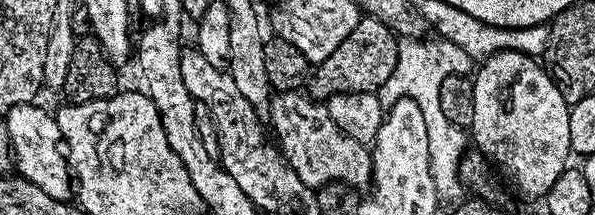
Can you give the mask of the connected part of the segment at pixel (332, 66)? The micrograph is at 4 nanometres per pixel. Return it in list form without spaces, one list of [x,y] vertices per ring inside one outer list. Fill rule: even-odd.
[[[370,17],[360,18],[359,24],[310,72],[309,94],[316,101],[326,101],[333,95],[345,93],[361,93],[362,91],[378,92],[380,87],[393,77],[393,69],[397,69],[397,53],[400,40],[381,21]]]

